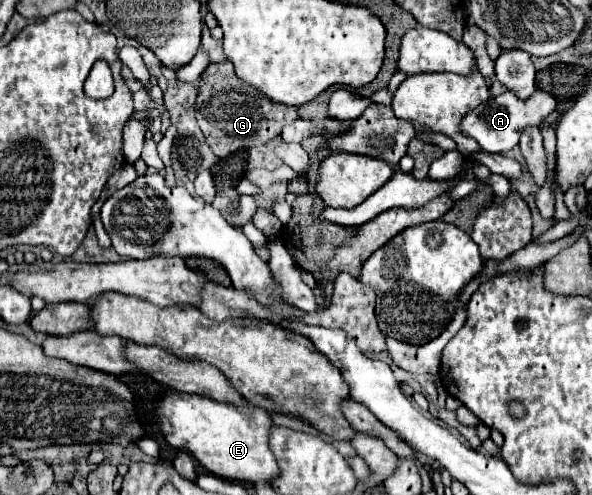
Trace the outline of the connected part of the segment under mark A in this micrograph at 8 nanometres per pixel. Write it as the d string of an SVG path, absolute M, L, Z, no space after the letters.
M506 91L506 93L498 95L498 97L488 99L486 103L478 105L474 111L470 111L468 117L462 119L462 131L466 135L474 137L484 151L506 153L508 149L518 145L520 135L528 127L540 125L540 121L546 115L550 115L554 109L556 109L556 99L550 93L546 93L546 91L534 91L526 101L518 99L512 91Z

